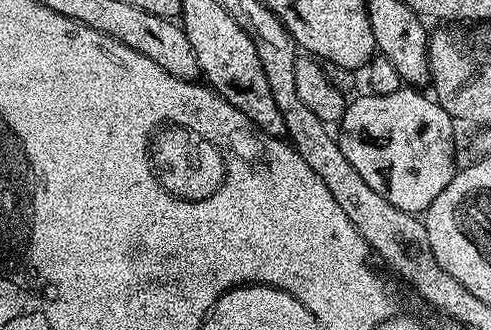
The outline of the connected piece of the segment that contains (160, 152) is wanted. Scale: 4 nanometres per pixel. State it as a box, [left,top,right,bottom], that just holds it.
[152,125,226,202]

